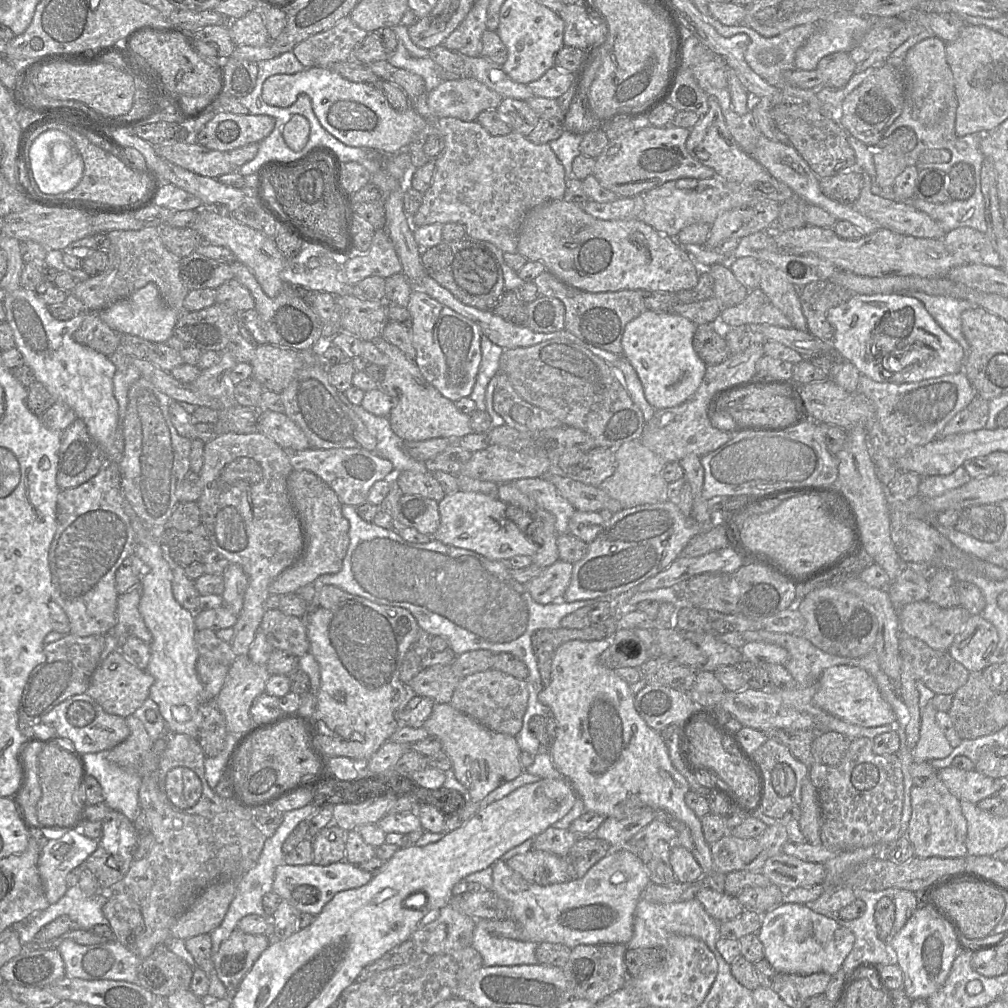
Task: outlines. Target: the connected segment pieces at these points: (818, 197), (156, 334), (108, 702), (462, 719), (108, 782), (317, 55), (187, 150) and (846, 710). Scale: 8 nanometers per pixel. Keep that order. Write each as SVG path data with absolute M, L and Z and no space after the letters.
M761 136L757 141L755 149L753 150L752 157L765 167L774 178L785 183L790 189L792 189L794 194L802 198L809 205L818 206L826 210L837 220L849 221L864 235L869 235L880 229L876 222L859 213L852 205L841 204L826 197L820 189L820 179L812 172L807 162L791 144L783 144L778 141L770 140L765 136Z
M148 283L143 288L98 312L99 318L118 334L130 334L152 343L166 343L173 335L179 318L176 310L169 307L160 295L156 284Z
M116 650L99 663L94 671L86 693L109 714L124 718L132 715L149 697L154 678L146 670L139 669L121 650Z
M436 703L423 727L442 742L457 780L467 789L469 800L473 802L480 803L492 791L524 771L519 760L521 750L514 736L489 730L450 703Z
M108 751L84 754L88 774L100 783L106 805L134 822L140 811L142 778L136 771L117 765L107 756Z
M348 15L332 28L300 42L292 51L305 68L329 67L352 59L355 46L367 35Z
M195 141L164 143L155 147L160 157L201 176L218 178L237 170L226 160L224 152L210 150Z
M836 665L821 674L814 704L823 711L849 724L862 727L894 725L896 717L890 705L883 699L872 676L865 670L851 665Z

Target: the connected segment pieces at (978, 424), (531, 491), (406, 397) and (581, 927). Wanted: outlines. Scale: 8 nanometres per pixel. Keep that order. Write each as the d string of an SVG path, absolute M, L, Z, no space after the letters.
M976 396L943 428L939 437L973 432L985 428L989 414L989 401Z
M523 478L511 483L541 508L554 515L558 535L569 533L569 520L576 509L559 494L550 481L544 478Z
M382 337L373 340L375 346L387 356L387 365L379 387L396 399L396 405L388 419L394 433L404 441L423 441L432 438L459 440L473 432L470 427L470 415L461 412L455 402L445 398L421 374L418 366L397 346Z
M621 847L613 848L605 857L603 857L596 864L594 864L583 877L579 879L571 879L563 883L550 884L545 886L525 880L519 873L511 869L505 861L503 861L502 859L498 859L493 864L492 891L494 891L500 898L504 899L510 906L510 919L505 920L512 920L517 924L521 925L521 941L530 941L537 944L543 942L559 943L564 944L572 949L580 944L596 945L606 943L618 943L625 945L626 943L628 943L631 940L634 932L634 914L636 906L641 899L641 893L650 882L651 880L649 876L649 871L644 863L641 861L641 859L629 850Z

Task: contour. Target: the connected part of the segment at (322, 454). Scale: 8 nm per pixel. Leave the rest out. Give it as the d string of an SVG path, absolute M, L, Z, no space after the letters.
M309 447L304 450L285 448L293 470L307 470L327 483L337 494L343 505L359 506L367 502L372 485L383 479L392 478L396 472L388 459L360 448L317 449Z

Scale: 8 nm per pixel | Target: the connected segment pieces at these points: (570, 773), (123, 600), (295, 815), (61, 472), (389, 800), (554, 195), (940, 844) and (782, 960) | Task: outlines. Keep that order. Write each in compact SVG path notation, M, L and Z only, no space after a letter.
M611 638L570 640L560 645L553 655L550 684L538 694L539 702L550 708L557 722L557 735L550 747L553 765L582 799L585 811L616 819L624 819L641 807L657 811L657 819L677 831L677 836L668 842L670 848L682 846L689 850L701 866L703 876L707 877L708 887L724 892L726 874L714 871L710 844L704 838L701 818L685 803L685 795L690 791L686 778L673 766L660 732L650 728L636 711L635 695L630 685L598 662L600 654L610 645Z
M134 587L125 594L119 595L116 611L117 623L112 630L119 644L129 637L140 638L149 645L152 642L152 634L139 611L140 599L139 587Z
M313 802L302 808L294 809L283 813L283 821L277 828L274 835L272 837L266 838L263 850L260 854L256 866L246 872L243 877L237 882L237 893L234 899L231 901L222 923L216 929L212 930L209 933L212 941L212 956L219 950L222 942L225 941L235 929L237 929L238 922L243 917L250 914L259 915L268 921L268 927L265 935L271 941L273 933L272 917L268 917L266 915L263 909L262 899L265 894L272 891L275 871L279 865L283 864L283 843L301 821L305 819L311 819L320 810L320 808L323 809L327 807L322 806L318 802Z
M77 418L62 433L56 478L60 491L89 481L107 463L101 449L90 436L86 424Z
M387 793L361 804L334 805L333 822L346 831L352 831L364 824L377 824L397 799L396 793Z
M452 117L434 121L444 137L445 146L435 161L432 184L423 193L420 208L410 217L412 226L459 223L465 227L466 237L490 242L504 253L516 253L519 231L526 214L545 202L563 199L566 190L564 166L548 143L534 144L516 132L493 136L477 121L465 122Z
M934 776L925 786L913 786L910 792L912 813L906 832L916 857L966 857L967 821L956 798L945 784Z
M804 903L779 904L763 914L761 929L757 933L764 947L764 958L769 961L777 973L809 975L824 972L835 974L851 952L855 936L853 932L837 920L813 911Z

